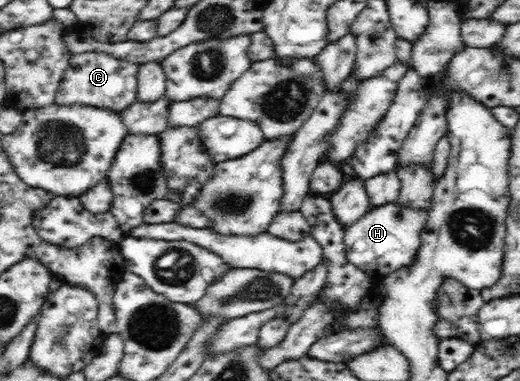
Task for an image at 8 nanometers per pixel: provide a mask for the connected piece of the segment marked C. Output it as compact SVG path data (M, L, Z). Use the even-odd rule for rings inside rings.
M85 52L71 56L71 67L63 74L56 91L55 104L83 104L96 108L112 108L122 112L138 100L137 76L140 64L114 58L105 52Z

